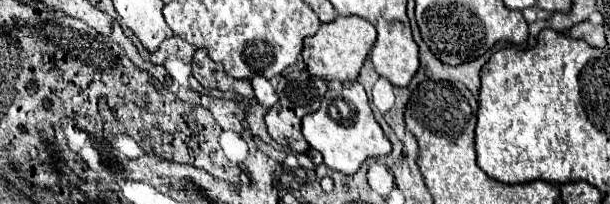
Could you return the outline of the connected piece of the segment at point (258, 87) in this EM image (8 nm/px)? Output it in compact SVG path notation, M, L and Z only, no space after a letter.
M255 75L251 79L251 85L255 89L255 99L263 105L263 107L273 107L275 101L277 101L277 93L273 89L273 85L269 83L269 79L261 77L261 75Z

